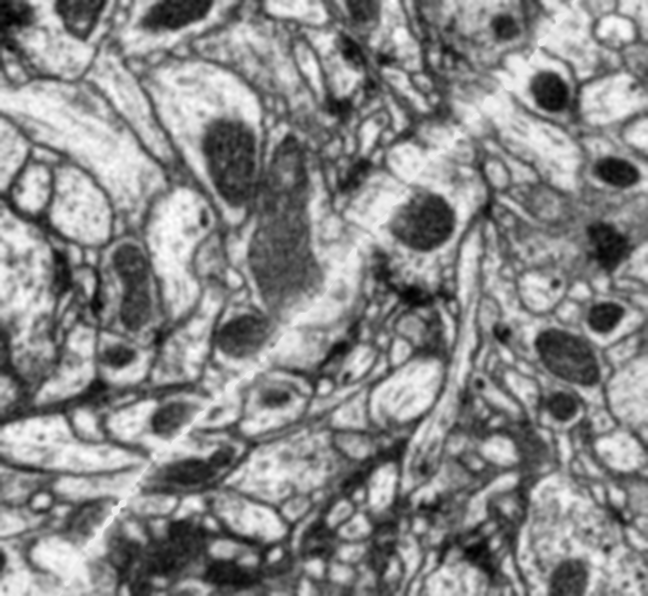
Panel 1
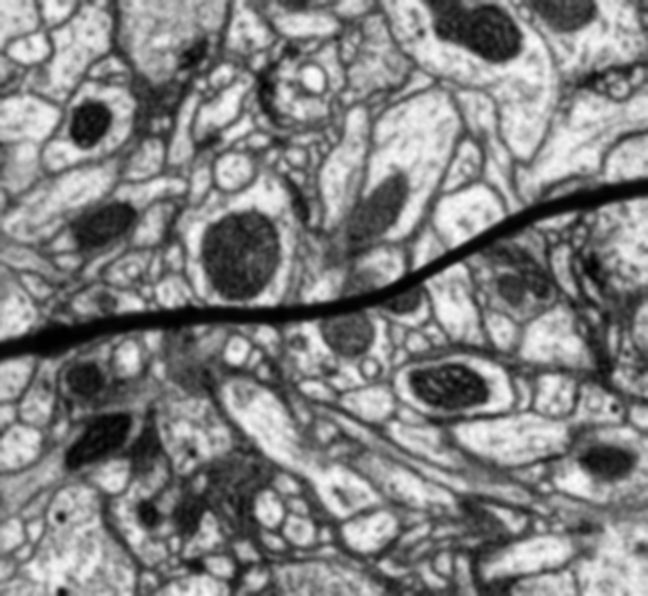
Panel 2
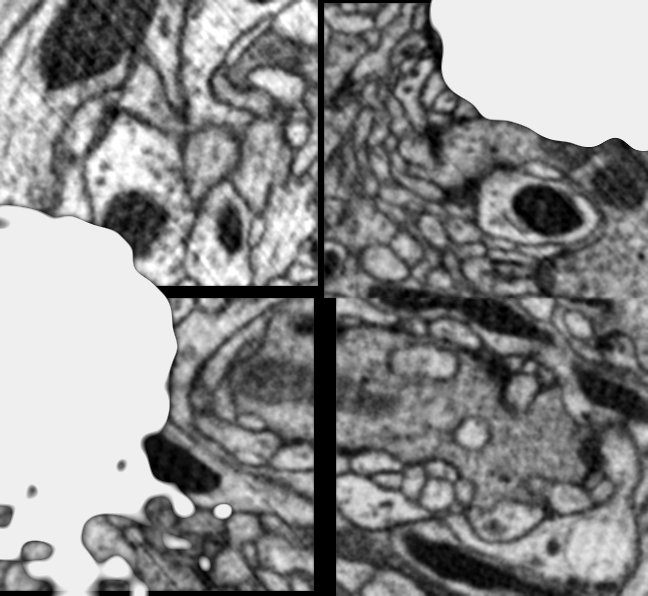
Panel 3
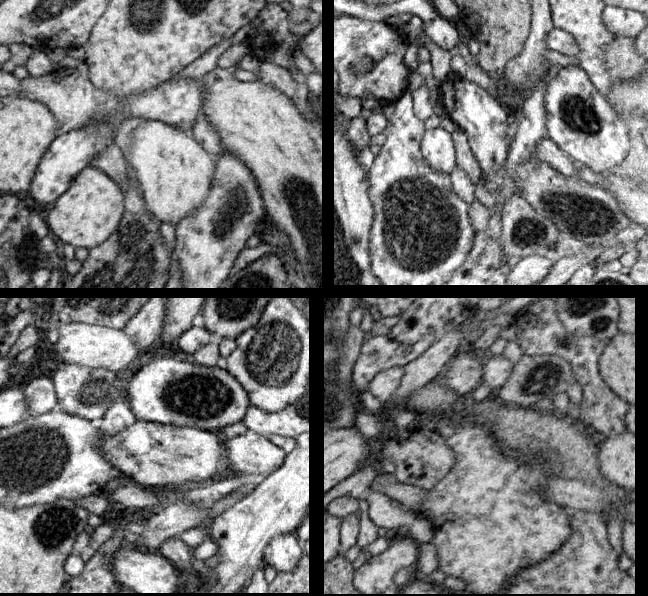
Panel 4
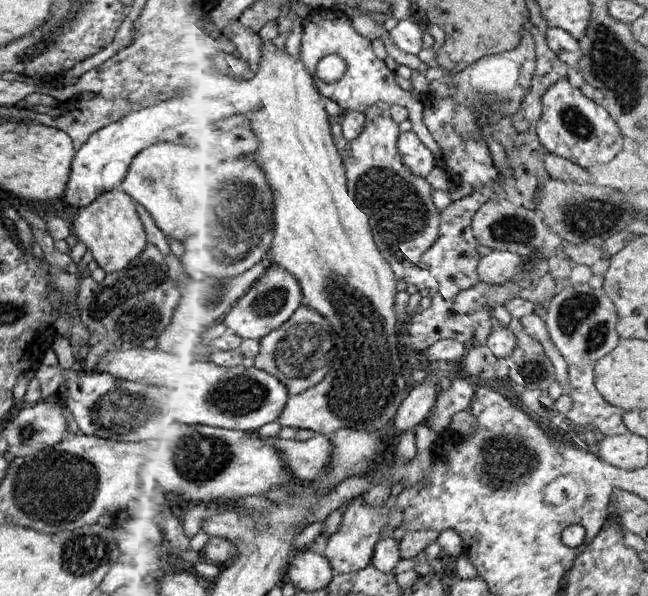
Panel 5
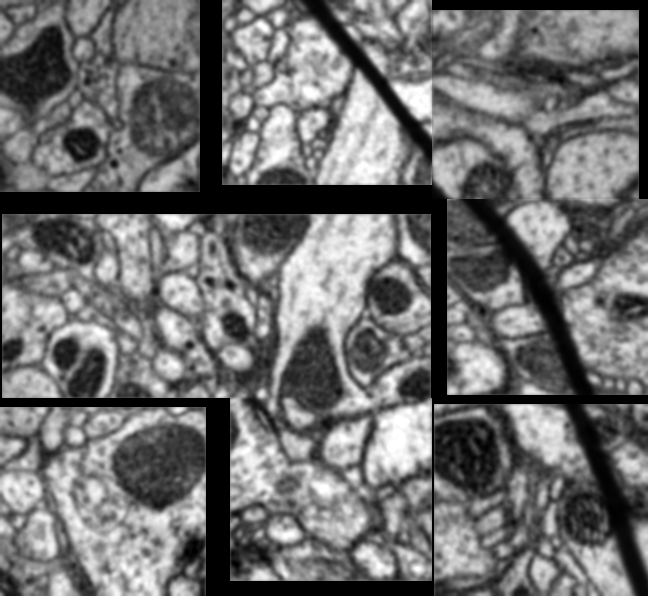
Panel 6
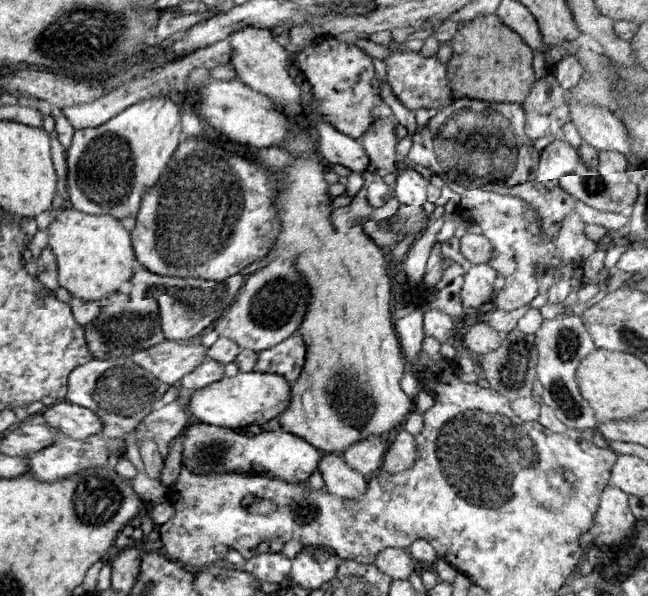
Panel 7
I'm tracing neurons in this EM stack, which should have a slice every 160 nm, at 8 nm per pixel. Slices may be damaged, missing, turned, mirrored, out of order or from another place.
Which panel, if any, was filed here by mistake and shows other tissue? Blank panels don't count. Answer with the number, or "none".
3

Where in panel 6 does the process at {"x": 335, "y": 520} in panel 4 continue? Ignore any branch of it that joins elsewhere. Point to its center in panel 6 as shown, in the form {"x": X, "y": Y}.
{"x": 142, "y": 502}

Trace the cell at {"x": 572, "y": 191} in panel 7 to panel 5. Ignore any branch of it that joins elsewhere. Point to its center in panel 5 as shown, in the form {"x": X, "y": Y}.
{"x": 573, "y": 126}

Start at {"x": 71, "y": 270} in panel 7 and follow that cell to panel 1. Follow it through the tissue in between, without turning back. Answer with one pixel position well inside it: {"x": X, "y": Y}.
{"x": 82, "y": 211}

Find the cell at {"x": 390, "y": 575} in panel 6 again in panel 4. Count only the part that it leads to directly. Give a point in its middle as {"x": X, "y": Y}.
{"x": 285, "y": 553}

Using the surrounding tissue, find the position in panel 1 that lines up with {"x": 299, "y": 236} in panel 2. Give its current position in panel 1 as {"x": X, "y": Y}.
{"x": 344, "y": 226}

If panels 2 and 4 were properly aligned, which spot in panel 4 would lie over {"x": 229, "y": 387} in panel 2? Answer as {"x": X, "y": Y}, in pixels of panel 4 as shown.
{"x": 388, "y": 418}

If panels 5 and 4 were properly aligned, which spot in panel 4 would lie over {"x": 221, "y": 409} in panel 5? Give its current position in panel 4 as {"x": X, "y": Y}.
{"x": 198, "y": 408}

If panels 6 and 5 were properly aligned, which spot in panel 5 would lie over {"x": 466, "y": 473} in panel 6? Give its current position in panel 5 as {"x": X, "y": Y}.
{"x": 209, "y": 474}

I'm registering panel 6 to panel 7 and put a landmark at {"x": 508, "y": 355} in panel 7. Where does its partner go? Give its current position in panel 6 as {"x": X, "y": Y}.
{"x": 148, "y": 374}

